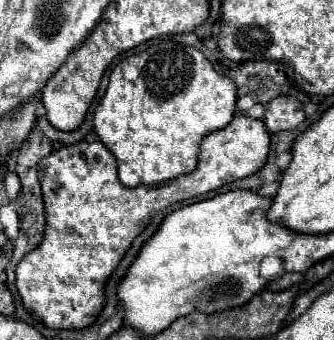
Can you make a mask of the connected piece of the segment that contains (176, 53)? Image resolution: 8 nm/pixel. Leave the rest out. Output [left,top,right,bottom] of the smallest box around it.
[94,39,236,187]

